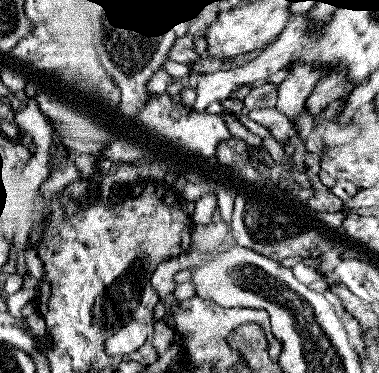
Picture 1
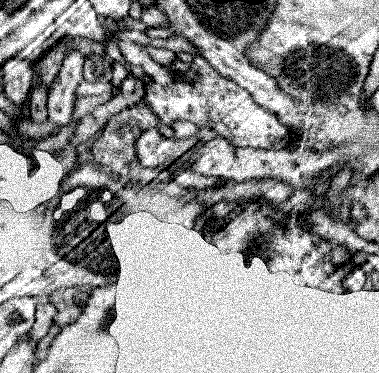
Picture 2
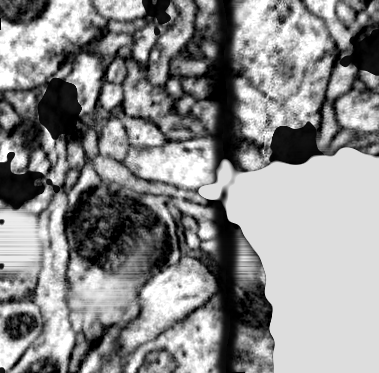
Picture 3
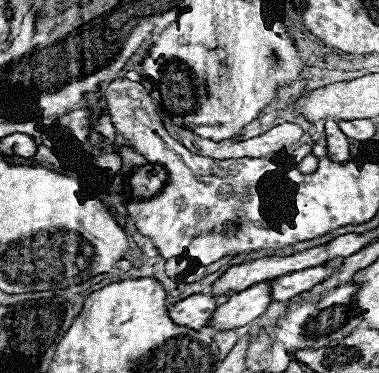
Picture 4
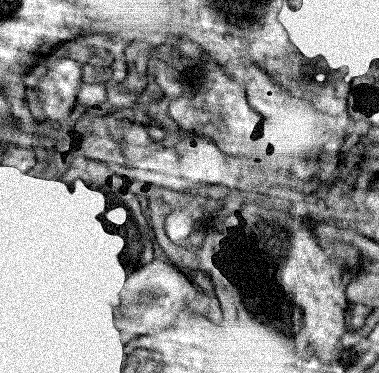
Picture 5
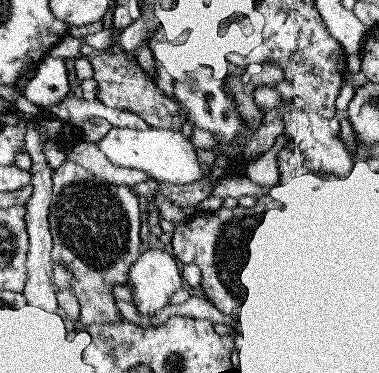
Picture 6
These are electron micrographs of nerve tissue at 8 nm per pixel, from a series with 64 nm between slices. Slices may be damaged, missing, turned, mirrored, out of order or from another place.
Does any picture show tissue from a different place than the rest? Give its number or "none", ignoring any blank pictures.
4

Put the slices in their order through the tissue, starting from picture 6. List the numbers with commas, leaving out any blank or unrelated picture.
6, 3, 5, 2, 1

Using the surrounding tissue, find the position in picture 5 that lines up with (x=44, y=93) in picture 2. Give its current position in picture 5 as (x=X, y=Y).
(x=41, y=95)

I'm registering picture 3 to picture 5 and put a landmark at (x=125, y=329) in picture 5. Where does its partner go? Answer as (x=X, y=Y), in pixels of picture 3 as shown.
(x=144, y=329)

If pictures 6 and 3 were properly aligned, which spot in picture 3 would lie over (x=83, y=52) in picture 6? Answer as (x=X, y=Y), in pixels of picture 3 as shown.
(x=114, y=50)

